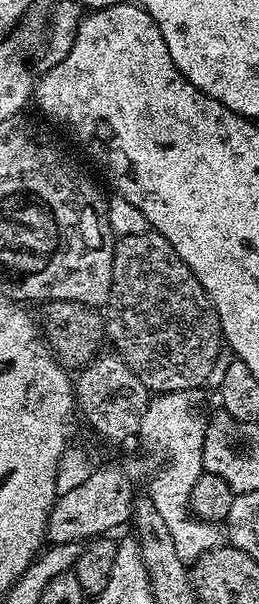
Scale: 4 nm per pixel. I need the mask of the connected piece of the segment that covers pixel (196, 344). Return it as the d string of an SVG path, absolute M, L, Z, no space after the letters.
M146 229L141 234L126 234L116 238L116 251L114 252L114 272L112 273L112 297L110 307L112 311L106 314L106 338L112 341L115 353L120 359L142 380L144 385L152 392L163 392L173 390L190 390L192 387L203 387L204 381L207 383L212 377L212 368L216 359L221 355L220 344L222 345L222 335L220 332L220 317L216 315L214 304L210 296L202 288L202 284L192 275L192 269L174 252L170 240L166 240L161 234Z

